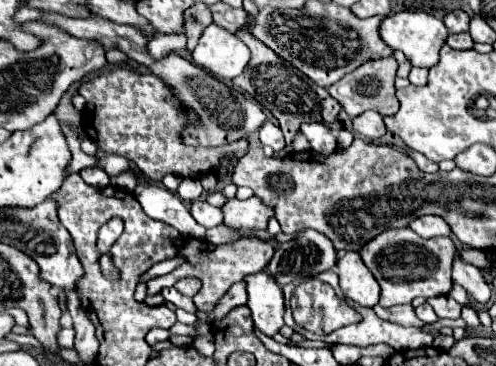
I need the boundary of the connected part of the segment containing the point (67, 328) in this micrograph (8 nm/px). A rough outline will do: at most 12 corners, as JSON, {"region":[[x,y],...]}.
{"region":[[65,312],[61,316],[63,330],[59,332],[59,346],[73,348],[73,326],[71,316]]}

